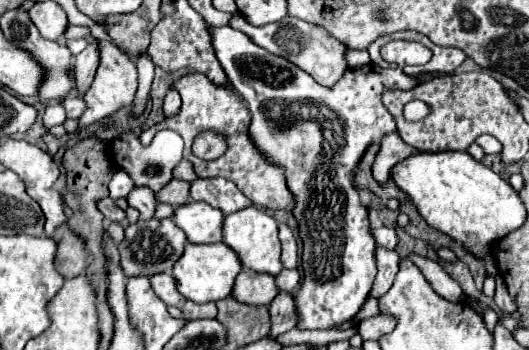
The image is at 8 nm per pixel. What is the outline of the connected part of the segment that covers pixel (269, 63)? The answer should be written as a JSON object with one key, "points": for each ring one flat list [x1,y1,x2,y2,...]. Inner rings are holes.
{"points":[[228,25,208,27,208,31,212,35,214,53,228,77,228,83,246,99,250,107,250,135,256,147,266,155,268,161,284,167,288,187,296,197,294,217,298,219,300,237,304,241,304,281,298,295,294,297,300,315,298,329,332,329,334,325,352,321,364,305,376,277,376,245,368,229,368,209,360,203,358,189,352,187,352,167,360,163,360,155,364,155,370,143,380,143,386,133,396,129,392,115,382,105,382,93,394,89,410,90,418,85,418,79,406,75,402,69,382,69,370,63,360,69,348,69,340,83,328,89,320,87,296,65,252,43,252,39,248,39,248,35,242,31,236,31]]}

